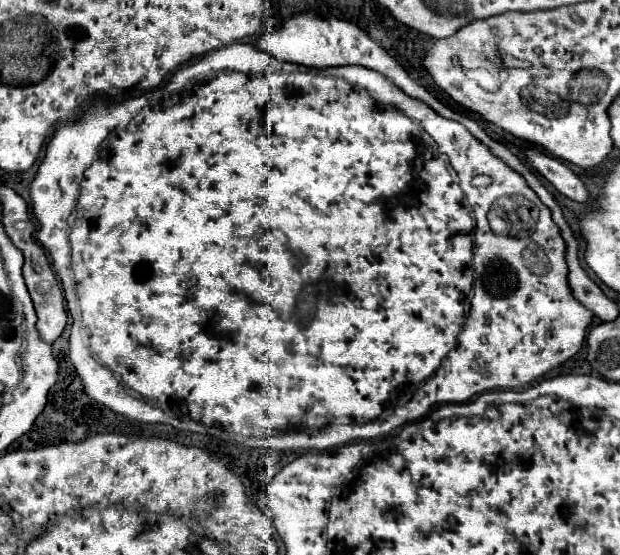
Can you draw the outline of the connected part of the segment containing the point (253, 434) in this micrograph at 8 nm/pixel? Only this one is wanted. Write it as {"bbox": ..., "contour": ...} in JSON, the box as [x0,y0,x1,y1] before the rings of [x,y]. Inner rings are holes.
{"bbox":[31,42,595,452],"contour":[[[237,42],[237,44],[231,44],[231,46],[223,46],[223,48],[219,48],[219,50],[211,52],[211,54],[207,54],[205,58],[201,58],[201,60],[198,60],[195,64],[176,71],[165,86],[153,90],[151,100],[149,100],[149,96],[147,96],[146,99],[146,95],[123,98],[117,102],[113,100],[103,100],[103,98],[92,100],[87,106],[88,108],[85,109],[79,117],[79,120],[69,122],[69,124],[65,124],[65,126],[59,126],[57,132],[55,132],[55,136],[49,140],[47,152],[45,152],[45,160],[43,160],[43,164],[39,166],[39,172],[37,172],[37,176],[35,176],[33,184],[31,184],[31,202],[33,202],[33,212],[35,212],[35,216],[37,216],[37,220],[39,220],[39,226],[41,226],[39,232],[37,232],[37,240],[39,240],[39,242],[43,244],[43,248],[51,254],[53,266],[55,266],[55,270],[57,270],[57,274],[59,274],[59,278],[61,278],[63,290],[65,290],[67,308],[69,308],[69,312],[71,312],[71,316],[73,316],[71,338],[69,338],[69,342],[71,342],[69,358],[71,358],[71,362],[73,362],[77,374],[81,376],[83,386],[85,386],[85,392],[87,392],[89,398],[93,398],[95,402],[99,402],[99,404],[111,408],[111,410],[117,412],[117,414],[123,414],[123,416],[127,416],[127,418],[131,418],[131,420],[145,422],[145,424],[163,422],[163,424],[171,424],[173,428],[195,430],[195,424],[189,422],[189,420],[195,420],[195,422],[205,424],[205,426],[219,427],[219,429],[221,428],[227,431],[227,442],[234,441],[248,448],[264,448],[284,452],[297,450],[333,450],[333,448],[345,446],[345,444],[349,444],[349,442],[385,437],[391,430],[395,430],[395,428],[399,428],[399,426],[403,426],[403,424],[417,422],[417,420],[425,418],[425,416],[429,414],[429,408],[433,408],[433,406],[437,406],[437,404],[447,404],[447,402],[463,404],[463,402],[471,400],[473,396],[479,396],[479,394],[485,392],[485,390],[521,390],[521,388],[525,388],[525,386],[529,386],[529,384],[533,384],[543,378],[549,370],[553,370],[553,368],[561,366],[563,362],[567,362],[571,356],[577,354],[577,350],[583,348],[585,332],[589,332],[589,328],[591,328],[595,316],[593,316],[585,306],[581,306],[581,302],[577,302],[577,298],[571,294],[571,288],[569,288],[569,282],[567,282],[567,260],[565,260],[565,250],[567,250],[567,246],[565,246],[565,242],[563,242],[563,236],[559,234],[559,226],[555,226],[555,222],[553,222],[553,218],[551,218],[551,210],[547,210],[547,206],[543,206],[543,204],[539,202],[539,196],[527,186],[527,182],[523,182],[523,178],[519,178],[519,174],[515,174],[505,162],[499,162],[499,160],[491,154],[491,150],[487,150],[487,146],[483,146],[483,142],[479,142],[475,136],[471,136],[469,130],[463,128],[459,122],[441,118],[441,116],[439,116],[437,112],[433,112],[431,108],[423,110],[423,118],[427,118],[427,122],[417,122],[417,120],[413,120],[413,118],[409,118],[409,116],[405,116],[405,114],[399,114],[399,110],[393,108],[393,106],[379,106],[379,102],[375,102],[367,90],[357,88],[357,86],[351,86],[349,82],[343,82],[343,78],[347,78],[347,70],[343,70],[345,66],[329,68],[329,70],[317,70],[319,74],[315,74],[315,72],[297,72],[297,70],[295,70],[295,74],[261,74],[265,72],[267,68],[271,68],[271,72],[273,72],[273,70],[283,70],[283,68],[287,68],[287,64],[281,62],[281,60],[275,60],[271,54],[267,54],[265,50],[261,50],[261,48],[257,48],[257,46],[251,46],[251,44],[241,44],[241,42]],[[451,166],[453,166],[453,170],[455,170],[457,176],[459,176],[459,184],[457,184],[455,178],[449,174]],[[463,192],[465,192],[467,202],[471,204],[473,214],[475,214],[474,230],[473,218],[471,218],[471,214],[469,214],[469,206],[467,206],[467,202],[465,202],[465,198],[463,198]],[[513,194],[521,194],[521,196],[529,198],[529,200],[537,206],[537,210],[539,210],[539,220],[537,220],[535,232],[531,232],[529,238],[497,236],[497,234],[491,232],[491,228],[489,228],[489,224],[487,224],[487,212],[489,212],[491,204],[493,204],[499,196],[513,196]],[[75,204],[77,204],[77,218],[75,218],[73,226],[69,226],[69,216],[71,216],[71,212],[75,210]],[[413,242],[425,246],[425,258],[421,256],[423,252],[413,250]],[[494,258],[498,258],[507,264],[507,266],[511,266],[511,270],[515,270],[515,276],[517,276],[517,280],[519,280],[517,290],[511,290],[511,295],[508,297],[491,297],[481,284],[481,280],[479,280]],[[473,269],[476,274],[473,287],[474,295],[470,302],[471,307],[469,314],[467,314],[467,322],[465,322],[465,298],[467,298],[469,290],[471,290],[471,282],[473,282],[471,270]],[[79,314],[83,316],[83,324],[87,326],[87,330],[89,330],[89,334],[91,334],[91,348],[93,348],[93,352],[99,356],[99,360],[101,360],[105,366],[101,366],[101,364],[91,356],[91,348],[83,342],[83,336],[81,336],[81,318],[79,318]],[[109,368],[111,368],[131,390],[135,390],[137,394],[141,394],[145,400],[153,402],[155,406],[151,406],[151,404],[145,402],[143,398],[133,398],[131,394],[127,394],[127,390],[125,390],[125,386],[121,384],[121,380],[117,380],[115,374],[113,374]],[[427,378],[429,378],[429,382],[423,384],[423,386],[415,392],[415,396],[413,396],[405,406],[397,406],[389,416],[377,418],[377,416],[381,414],[381,410],[383,410],[385,400],[389,398],[389,394],[391,394],[397,386],[409,384],[409,382],[421,384],[421,382],[427,380]],[[163,410],[165,410],[165,412],[169,412],[169,410],[171,410],[171,412],[173,412],[173,410],[179,410],[179,412],[181,412],[183,416],[187,416],[189,420],[169,418]]]}

